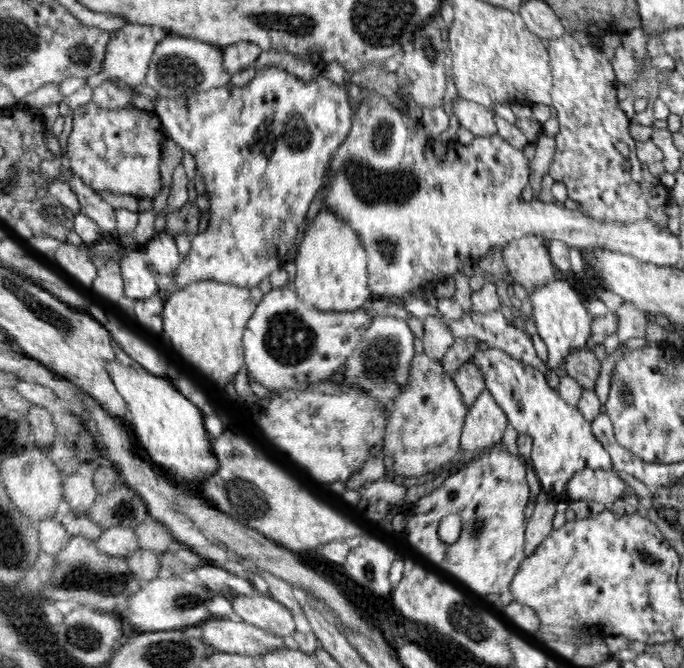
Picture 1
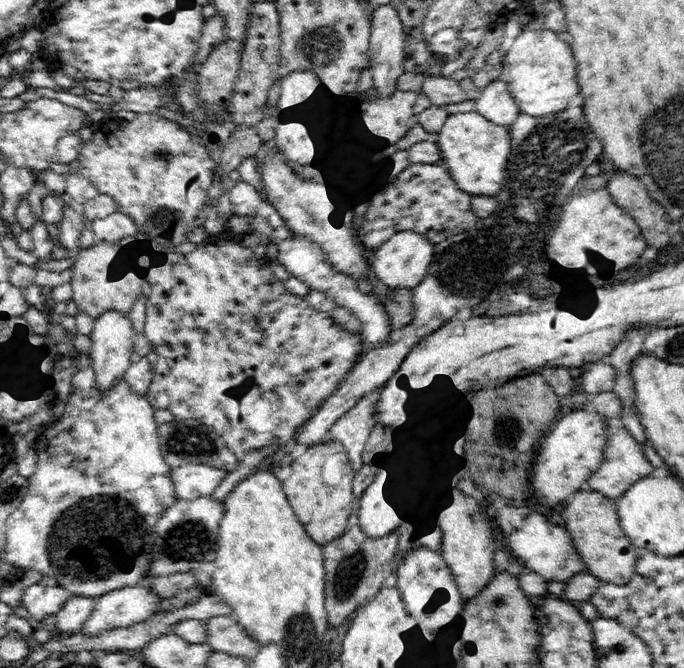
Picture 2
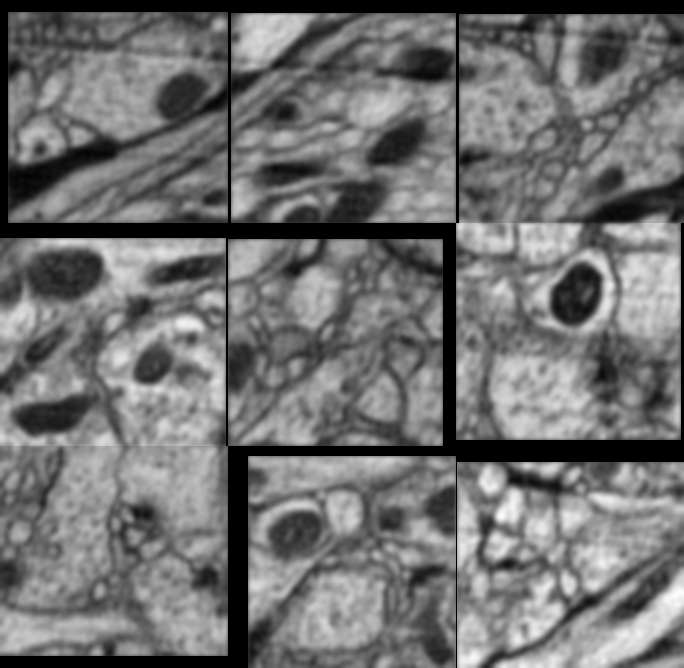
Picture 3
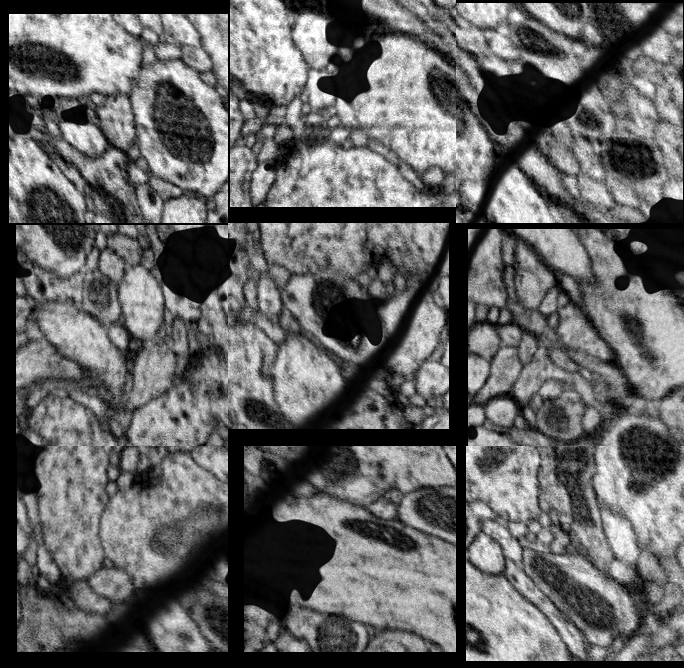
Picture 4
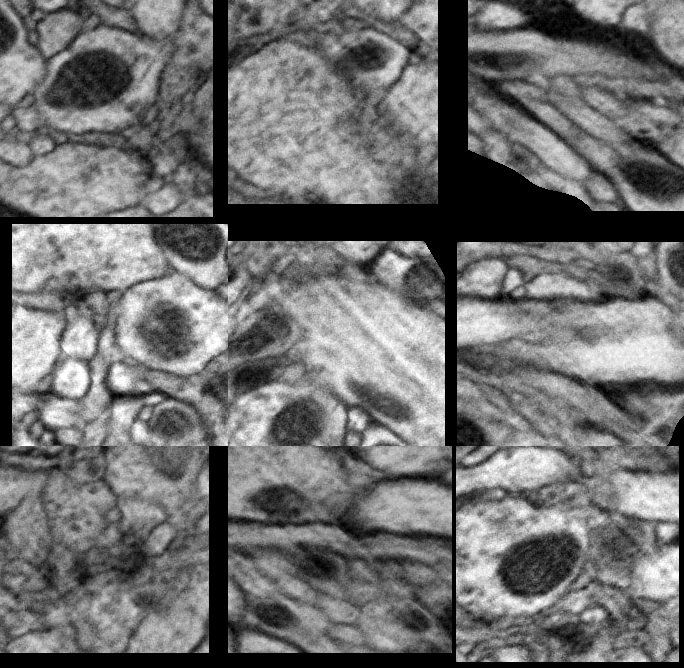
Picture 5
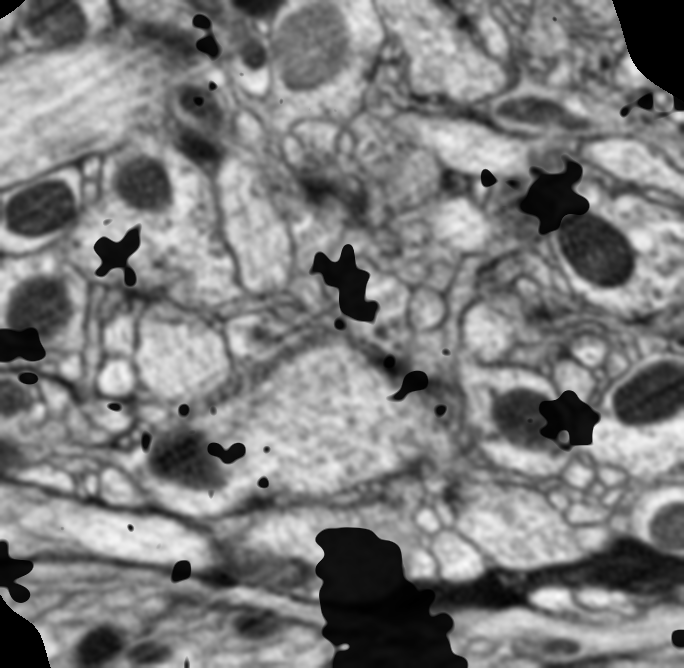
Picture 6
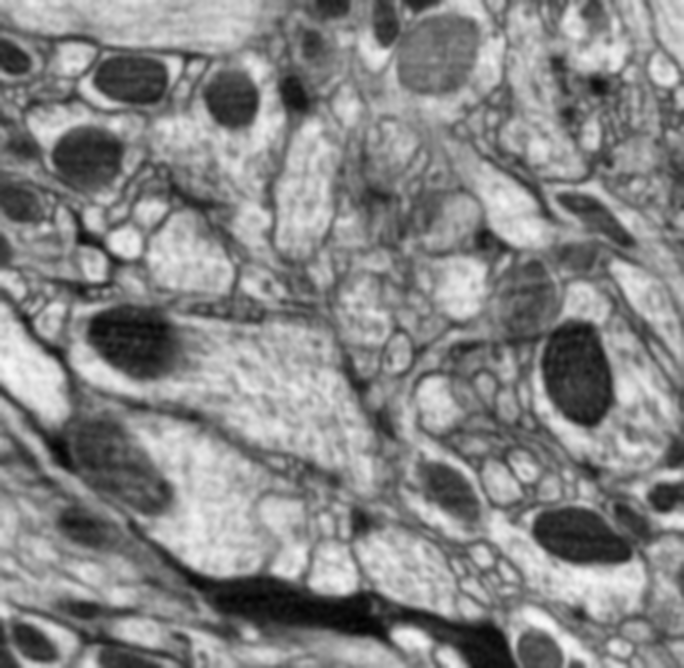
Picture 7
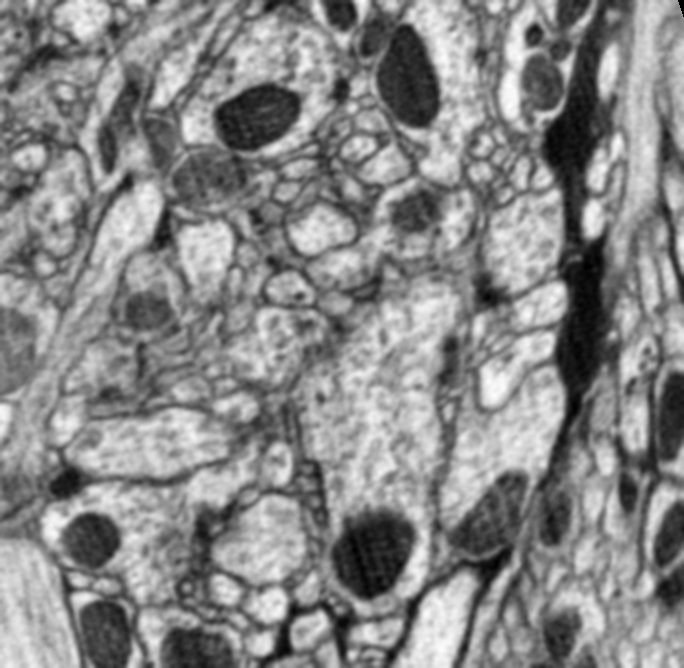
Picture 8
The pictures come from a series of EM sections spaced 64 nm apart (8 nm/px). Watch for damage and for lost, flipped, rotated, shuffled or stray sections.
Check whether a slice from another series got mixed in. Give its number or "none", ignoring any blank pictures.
2

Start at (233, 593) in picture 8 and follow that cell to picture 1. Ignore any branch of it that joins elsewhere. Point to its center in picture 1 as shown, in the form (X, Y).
(162, 252)

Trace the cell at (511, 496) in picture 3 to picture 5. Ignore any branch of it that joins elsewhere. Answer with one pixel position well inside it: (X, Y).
(69, 377)

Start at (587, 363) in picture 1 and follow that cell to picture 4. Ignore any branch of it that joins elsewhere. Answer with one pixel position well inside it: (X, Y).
(131, 252)

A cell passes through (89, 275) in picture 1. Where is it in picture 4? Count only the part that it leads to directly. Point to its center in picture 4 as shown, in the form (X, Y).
(533, 372)

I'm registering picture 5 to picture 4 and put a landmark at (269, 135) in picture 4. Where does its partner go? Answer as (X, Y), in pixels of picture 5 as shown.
(169, 131)

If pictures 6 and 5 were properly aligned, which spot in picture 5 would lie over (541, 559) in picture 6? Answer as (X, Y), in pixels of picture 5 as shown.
(42, 209)

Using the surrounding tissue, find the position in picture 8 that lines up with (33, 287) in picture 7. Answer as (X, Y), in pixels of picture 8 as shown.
(357, 667)

